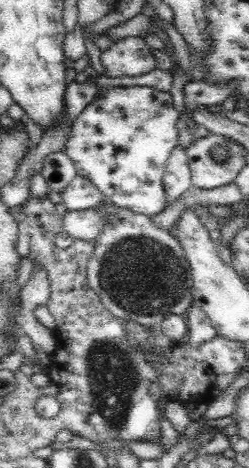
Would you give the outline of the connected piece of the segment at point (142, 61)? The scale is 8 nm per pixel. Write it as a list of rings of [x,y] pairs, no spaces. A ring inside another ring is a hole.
[[[128,37],[120,40],[101,55],[105,72],[100,76],[136,77],[146,74],[156,68],[150,47],[140,37]]]

